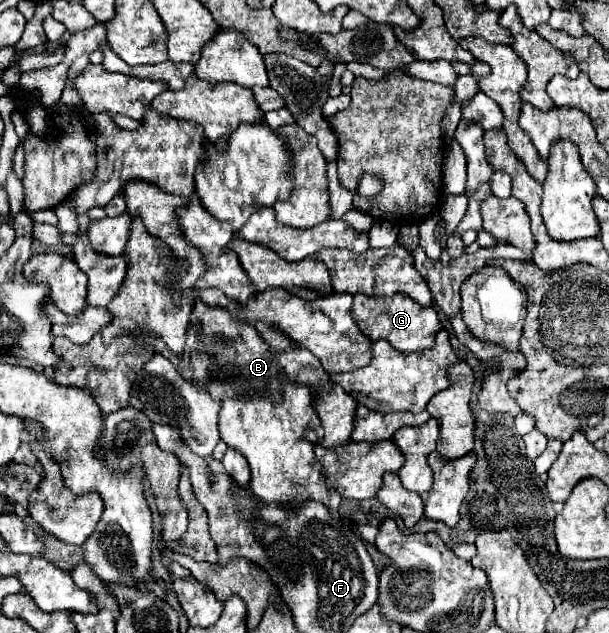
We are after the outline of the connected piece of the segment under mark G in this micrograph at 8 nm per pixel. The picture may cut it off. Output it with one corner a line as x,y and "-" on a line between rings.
363,294
353,296
353,318
363,332
363,336
371,340
387,340
395,350
403,354
421,352
425,348
431,348
435,344
435,334
443,328
443,324
437,318
437,312
429,306
419,306
413,298
407,294
393,294
385,298
369,298

